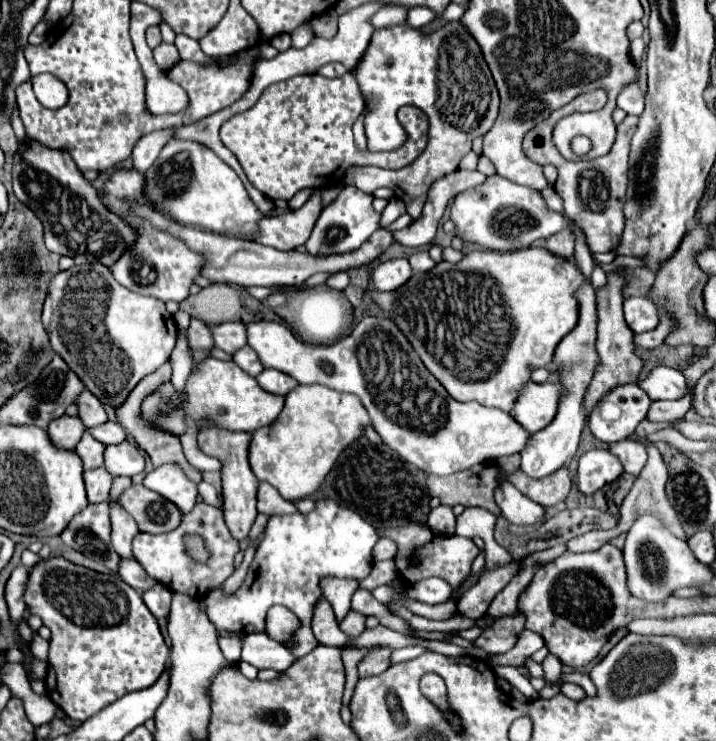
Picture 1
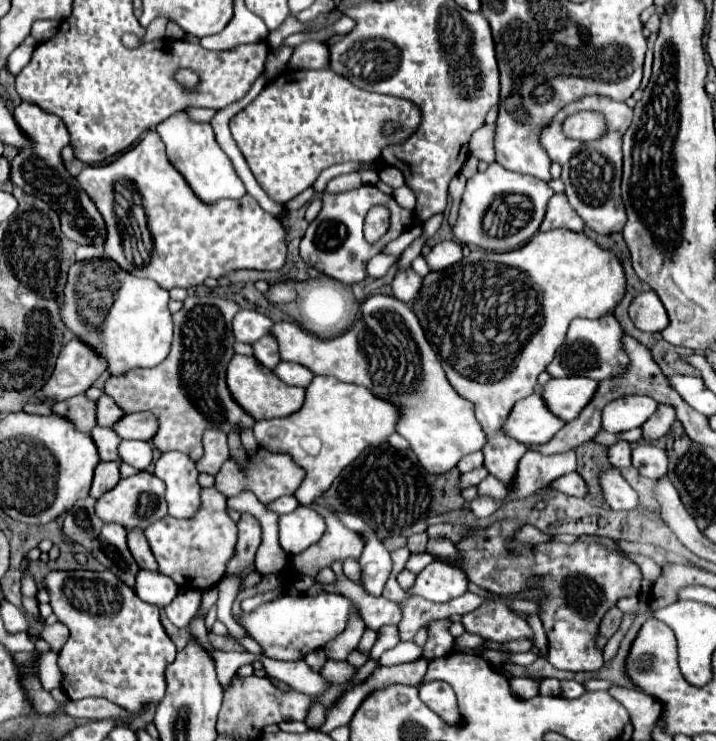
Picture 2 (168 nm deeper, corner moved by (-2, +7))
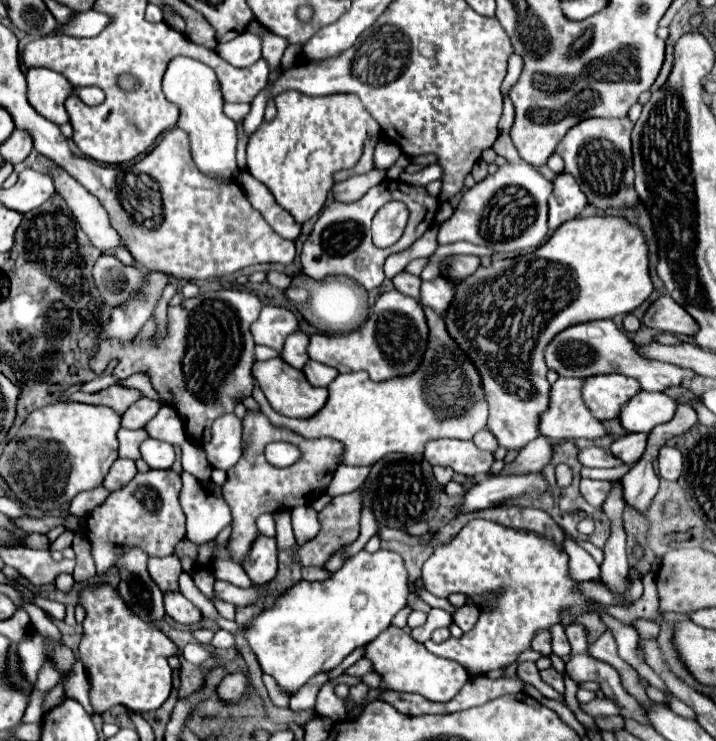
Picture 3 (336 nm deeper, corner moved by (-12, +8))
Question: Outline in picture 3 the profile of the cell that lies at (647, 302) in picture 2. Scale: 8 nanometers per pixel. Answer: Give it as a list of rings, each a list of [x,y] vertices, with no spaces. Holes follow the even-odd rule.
[[[660,296],[644,314],[644,324],[658,332],[672,332],[676,336],[694,336],[698,322],[670,296]]]

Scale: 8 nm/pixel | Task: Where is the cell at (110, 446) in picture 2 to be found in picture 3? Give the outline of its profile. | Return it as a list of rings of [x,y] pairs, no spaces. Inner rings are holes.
[[[120,428],[118,430],[118,440],[120,440],[120,456],[122,458],[140,458],[140,444],[148,438],[146,430],[128,430]]]

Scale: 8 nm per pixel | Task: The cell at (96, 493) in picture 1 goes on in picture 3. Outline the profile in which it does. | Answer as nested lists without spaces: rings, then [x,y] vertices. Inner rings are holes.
[[[118,458],[118,460],[112,464],[108,476],[104,478],[104,486],[106,486],[108,490],[118,490],[118,488],[126,486],[126,484],[136,476],[136,472],[138,472],[138,470],[136,470],[136,464],[134,464],[132,460],[128,460],[128,458]]]

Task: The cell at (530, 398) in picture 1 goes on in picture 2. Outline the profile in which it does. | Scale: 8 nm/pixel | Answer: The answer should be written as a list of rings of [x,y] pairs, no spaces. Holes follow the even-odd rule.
[[[562,377],[550,379],[540,395],[546,403],[548,411],[562,421],[572,421],[584,409],[586,401],[594,395],[598,381],[590,381],[586,377]]]

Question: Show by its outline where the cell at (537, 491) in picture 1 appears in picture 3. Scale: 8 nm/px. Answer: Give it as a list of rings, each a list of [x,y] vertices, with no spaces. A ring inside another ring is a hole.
[[[582,480],[580,482],[580,492],[584,496],[586,502],[590,502],[592,506],[600,506],[604,496],[608,496],[608,488],[610,488],[610,482],[600,482],[600,480]]]

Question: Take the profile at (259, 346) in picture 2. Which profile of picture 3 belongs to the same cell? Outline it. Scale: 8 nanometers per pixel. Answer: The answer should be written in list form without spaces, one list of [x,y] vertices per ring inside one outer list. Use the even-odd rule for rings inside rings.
[[[294,332],[288,336],[288,342],[284,344],[284,352],[280,354],[288,364],[294,368],[304,368],[304,364],[310,360],[306,348],[308,348],[308,336],[304,332]]]

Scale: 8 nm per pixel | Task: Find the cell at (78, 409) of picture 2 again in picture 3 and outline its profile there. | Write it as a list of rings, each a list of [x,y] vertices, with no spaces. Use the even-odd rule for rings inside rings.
[[[114,384],[106,390],[100,390],[96,394],[86,394],[86,392],[74,392],[70,396],[72,402],[84,402],[84,404],[100,404],[100,406],[112,406],[112,410],[124,414],[128,406],[132,406],[136,400],[142,398],[142,392],[136,388],[126,388],[122,384]]]

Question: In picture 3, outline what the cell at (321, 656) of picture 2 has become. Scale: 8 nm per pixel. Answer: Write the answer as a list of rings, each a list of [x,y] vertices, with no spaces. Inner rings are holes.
[[[318,674],[314,676],[302,690],[298,690],[292,698],[290,698],[290,710],[292,712],[302,712],[302,710],[312,710],[316,704],[316,694],[322,688],[322,684],[326,684],[328,674]]]

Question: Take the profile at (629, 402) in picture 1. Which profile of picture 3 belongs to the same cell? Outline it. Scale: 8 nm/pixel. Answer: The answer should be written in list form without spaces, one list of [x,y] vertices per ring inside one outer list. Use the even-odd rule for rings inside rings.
[[[640,392],[620,412],[622,426],[628,432],[652,432],[654,426],[670,422],[676,412],[676,400],[664,392]]]

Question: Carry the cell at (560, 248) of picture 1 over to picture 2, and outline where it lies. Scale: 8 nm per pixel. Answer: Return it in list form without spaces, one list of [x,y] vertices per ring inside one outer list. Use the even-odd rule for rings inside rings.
[[[554,195],[548,205],[548,213],[540,225],[540,231],[550,229],[570,229],[574,233],[584,233],[584,221],[578,217],[578,213],[570,207],[566,195]]]

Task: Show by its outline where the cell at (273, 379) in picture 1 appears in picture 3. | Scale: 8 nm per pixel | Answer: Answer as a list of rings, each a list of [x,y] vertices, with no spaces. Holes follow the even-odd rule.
[[[310,360],[304,366],[304,374],[306,374],[308,382],[314,384],[314,386],[328,386],[340,372],[336,368],[332,368],[332,366],[326,366],[326,364]]]

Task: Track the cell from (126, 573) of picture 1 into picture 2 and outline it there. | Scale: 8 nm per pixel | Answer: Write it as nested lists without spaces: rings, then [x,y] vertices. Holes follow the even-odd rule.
[[[140,569],[136,575],[134,591],[142,601],[158,605],[162,609],[178,595],[178,585],[174,585],[174,581],[170,581],[170,577],[162,575],[160,571]]]

